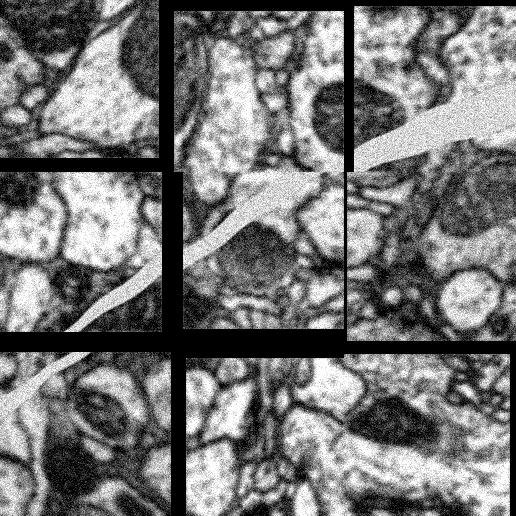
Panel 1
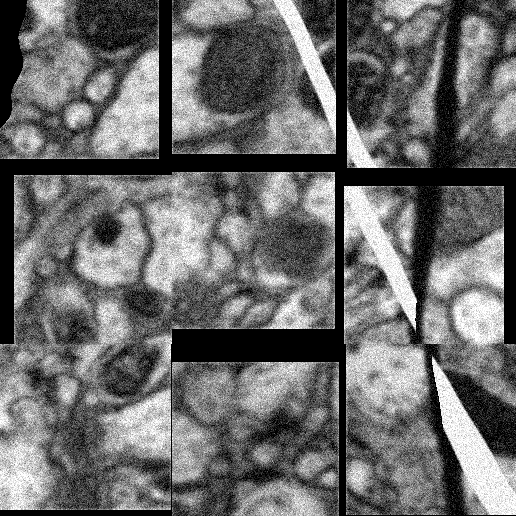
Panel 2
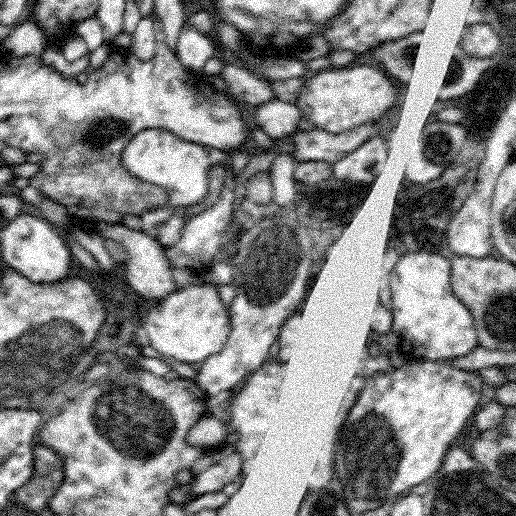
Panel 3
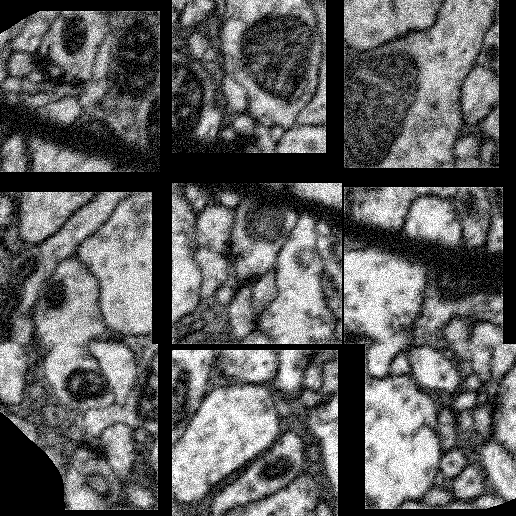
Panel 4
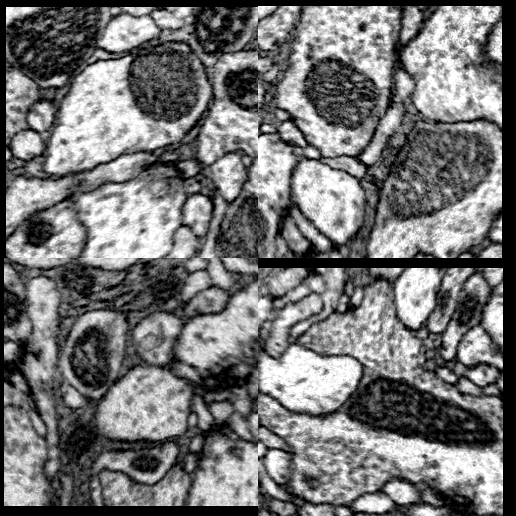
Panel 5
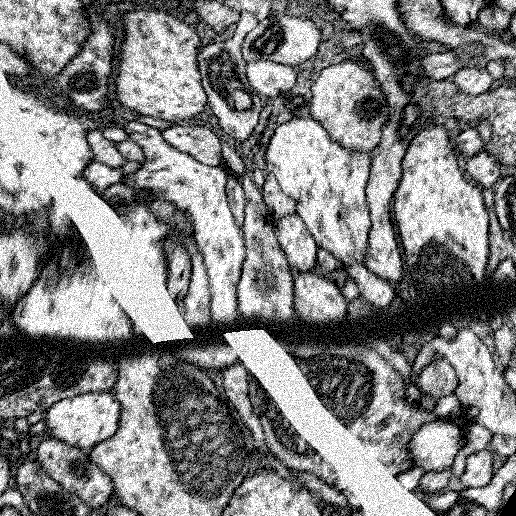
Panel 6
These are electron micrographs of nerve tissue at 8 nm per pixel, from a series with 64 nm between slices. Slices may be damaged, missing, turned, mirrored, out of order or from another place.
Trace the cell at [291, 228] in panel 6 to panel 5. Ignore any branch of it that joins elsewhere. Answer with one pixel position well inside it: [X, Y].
[198, 211]

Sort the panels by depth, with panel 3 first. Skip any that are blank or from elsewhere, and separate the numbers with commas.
3, 1, 5, 2, 4, 6

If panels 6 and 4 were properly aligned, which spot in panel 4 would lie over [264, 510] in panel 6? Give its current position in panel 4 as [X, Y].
[366, 19]

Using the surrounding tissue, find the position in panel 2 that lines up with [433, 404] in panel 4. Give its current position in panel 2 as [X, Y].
[350, 507]

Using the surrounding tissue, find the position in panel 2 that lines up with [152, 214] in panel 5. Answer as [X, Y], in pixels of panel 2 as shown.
[183, 218]

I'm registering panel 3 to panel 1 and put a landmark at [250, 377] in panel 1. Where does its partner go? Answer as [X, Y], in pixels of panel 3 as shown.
[289, 168]

